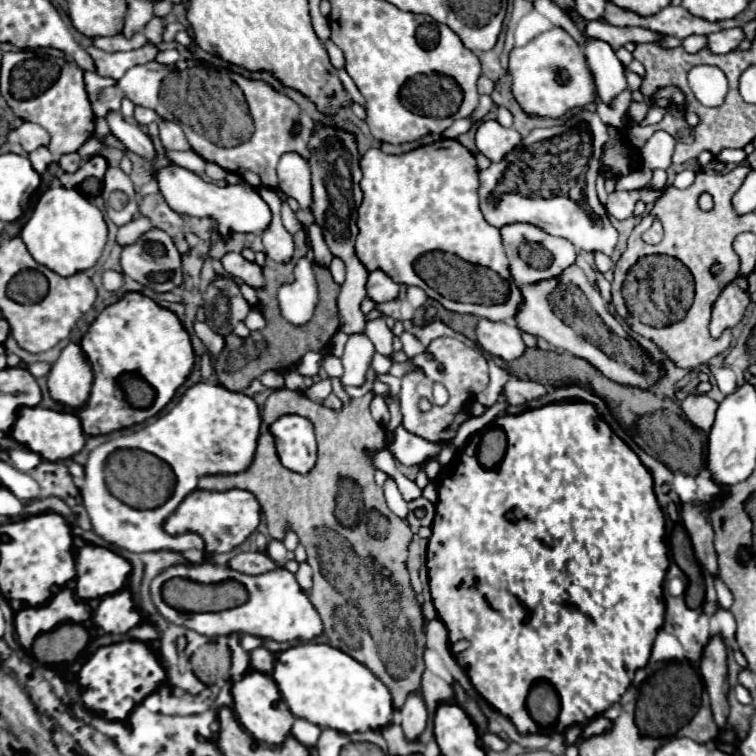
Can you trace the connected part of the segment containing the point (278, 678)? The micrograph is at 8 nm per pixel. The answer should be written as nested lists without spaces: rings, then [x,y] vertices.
[[[305,643],[305,645],[291,647],[283,653],[279,653],[275,671],[271,677],[277,683],[277,689],[283,695],[285,703],[289,705],[291,713],[295,717],[301,717],[301,719],[307,719],[307,721],[319,725],[321,729],[327,727],[327,729],[335,729],[341,733],[355,733],[355,731],[363,733],[367,729],[377,731],[377,729],[393,725],[395,709],[393,709],[393,697],[387,691],[387,685],[363,663],[355,661],[351,655],[347,655],[341,649],[335,649],[331,645]]]

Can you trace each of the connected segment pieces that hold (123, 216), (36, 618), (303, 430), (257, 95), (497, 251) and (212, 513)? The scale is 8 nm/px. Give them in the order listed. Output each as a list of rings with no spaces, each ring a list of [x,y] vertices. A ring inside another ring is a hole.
[[[109,167],[103,179],[103,199],[105,199],[105,211],[109,219],[115,225],[125,225],[133,219],[133,215],[139,211],[135,189],[127,173],[123,173],[119,167]]]
[[[65,587],[43,607],[25,607],[15,615],[15,631],[23,649],[31,649],[37,635],[51,631],[61,623],[83,623],[91,619],[93,609],[87,601],[75,599],[75,593]]]
[[[285,415],[271,425],[271,433],[277,441],[277,453],[281,463],[297,473],[307,473],[315,465],[317,443],[313,425],[301,415]]]
[[[239,75],[239,79],[233,79],[233,81],[235,81],[235,83],[237,83],[237,85],[239,85],[239,87],[241,87],[241,91],[243,91],[243,93],[245,93],[245,99],[247,99],[247,105],[249,105],[249,111],[251,111],[251,117],[253,117],[253,123],[255,123],[255,131],[253,131],[253,137],[251,137],[251,139],[249,139],[249,141],[245,141],[245,151],[233,151],[233,149],[227,149],[227,147],[217,147],[217,145],[213,145],[213,143],[211,141],[209,141],[208,143],[207,143],[207,141],[205,141],[205,144],[191,144],[190,142],[192,142],[192,141],[188,141],[188,142],[191,145],[191,148],[193,149],[193,151],[197,151],[197,153],[199,153],[199,155],[201,155],[201,157],[203,157],[203,159],[205,159],[205,161],[215,161],[215,163],[217,163],[217,165],[221,165],[221,167],[223,167],[223,169],[227,169],[227,171],[231,171],[231,173],[237,173],[237,175],[243,175],[243,179],[245,179],[245,181],[247,181],[247,183],[251,183],[251,185],[255,185],[255,187],[277,187],[277,175],[275,175],[275,167],[277,167],[277,161],[279,161],[279,157],[281,157],[281,155],[283,155],[283,153],[285,153],[285,151],[297,151],[297,153],[299,153],[299,155],[303,155],[303,157],[307,157],[307,141],[309,141],[309,135],[311,135],[311,129],[303,129],[303,133],[301,133],[301,135],[299,135],[299,137],[293,137],[293,133],[291,133],[291,127],[293,127],[293,123],[295,123],[295,121],[297,121],[297,119],[299,119],[299,117],[301,117],[301,109],[299,109],[299,105],[297,105],[297,103],[295,103],[295,101],[291,101],[291,99],[289,99],[289,97],[285,97],[285,95],[283,95],[283,93],[281,93],[281,91],[277,91],[277,89],[275,89],[275,87],[273,87],[273,85],[269,85],[269,83],[265,83],[265,81],[253,81],[253,79],[247,79],[247,77],[243,77],[243,75]]]
[[[443,139],[443,147],[417,147],[403,155],[387,155],[381,149],[369,149],[361,157],[361,189],[365,193],[359,207],[359,237],[355,243],[357,257],[371,271],[381,269],[393,281],[405,285],[417,285],[427,291],[431,297],[429,285],[415,273],[415,261],[427,251],[445,251],[455,253],[457,257],[489,267],[497,271],[503,279],[511,279],[507,255],[503,251],[503,241],[497,227],[491,227],[479,209],[479,169],[471,151],[455,139]]]
[[[197,489],[189,497],[185,497],[183,503],[177,507],[177,511],[165,521],[165,531],[169,535],[179,535],[187,531],[199,533],[205,539],[207,553],[231,551],[257,529],[259,519],[261,519],[261,507],[251,493],[245,493],[241,489],[231,489],[223,493]]]

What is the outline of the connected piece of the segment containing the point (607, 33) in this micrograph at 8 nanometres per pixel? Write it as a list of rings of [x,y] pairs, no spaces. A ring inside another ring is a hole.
[[[589,21],[585,31],[591,37],[597,37],[597,39],[607,41],[613,49],[625,45],[627,41],[653,43],[653,41],[657,41],[657,39],[663,37],[663,35],[651,33],[647,29],[641,29],[641,27],[613,27],[613,25],[605,25],[605,23],[599,23],[599,21]]]

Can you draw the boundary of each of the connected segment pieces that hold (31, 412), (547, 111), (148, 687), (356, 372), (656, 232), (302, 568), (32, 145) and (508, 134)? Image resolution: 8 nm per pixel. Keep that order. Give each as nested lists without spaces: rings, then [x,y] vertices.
[[[23,407],[23,411],[19,411],[17,421],[11,429],[11,437],[17,439],[19,443],[27,445],[31,451],[39,453],[47,461],[71,459],[85,447],[85,433],[83,433],[79,417],[75,413],[43,409],[43,407]]]
[[[551,29],[509,55],[509,73],[513,77],[513,95],[523,111],[539,117],[563,117],[567,111],[595,101],[595,83],[591,79],[585,53],[563,29]]]
[[[137,639],[99,647],[79,671],[79,685],[83,687],[83,705],[111,721],[127,719],[133,707],[139,705],[147,695],[151,695],[165,679],[167,671],[161,665],[159,653],[153,651],[149,643]]]
[[[365,333],[349,335],[349,341],[345,345],[345,353],[341,357],[345,373],[341,377],[343,385],[361,385],[365,381],[365,373],[369,369],[371,357],[375,349],[373,343]]]
[[[658,219],[653,221],[653,227],[649,231],[643,233],[643,241],[645,243],[659,243],[663,238],[663,227]]]
[[[299,563],[299,571],[297,571],[297,583],[305,589],[305,591],[309,591],[311,589],[311,567],[309,567],[309,563]]]
[[[25,121],[25,123],[17,129],[17,135],[19,135],[19,143],[23,145],[23,149],[25,149],[27,153],[35,151],[35,149],[41,147],[41,145],[49,145],[49,133],[47,133],[43,127],[39,127],[39,125],[35,125],[35,123],[29,123],[29,121]]]
[[[483,121],[477,127],[475,141],[477,141],[477,149],[487,159],[499,161],[521,141],[521,135],[515,129],[503,127],[497,121]]]

